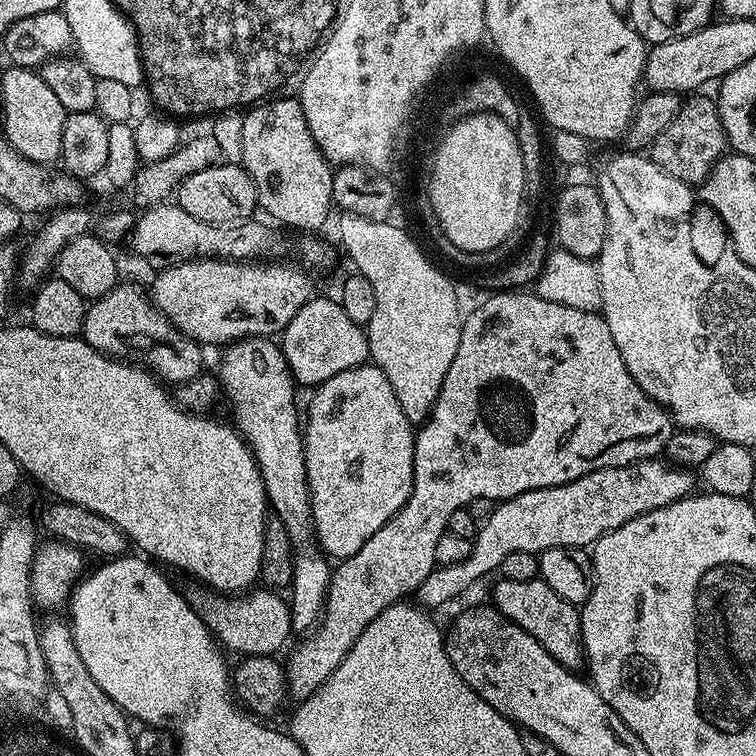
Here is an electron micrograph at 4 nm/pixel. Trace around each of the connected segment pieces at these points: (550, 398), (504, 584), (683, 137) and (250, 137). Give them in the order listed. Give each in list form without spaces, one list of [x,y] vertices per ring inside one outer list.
[[[507,290],[493,291],[485,295],[485,300],[473,310],[472,313],[463,317],[460,325],[460,341],[458,342],[458,354],[454,354],[454,362],[450,362],[450,370],[446,370],[446,382],[442,382],[442,390],[438,394],[438,402],[434,402],[432,412],[427,420],[419,425],[415,433],[416,445],[414,446],[414,482],[412,493],[408,501],[382,526],[382,530],[375,532],[352,556],[345,556],[332,569],[332,577],[328,583],[328,594],[324,599],[324,611],[319,624],[303,637],[304,640],[292,652],[292,657],[286,660],[286,679],[288,681],[288,695],[293,701],[299,702],[310,698],[318,691],[325,682],[338,670],[342,658],[358,642],[358,634],[382,614],[391,604],[399,604],[407,601],[409,597],[419,590],[422,582],[430,578],[430,574],[438,567],[434,558],[434,549],[438,547],[438,538],[442,538],[448,531],[450,514],[459,508],[467,508],[476,498],[490,498],[495,502],[509,500],[523,492],[549,488],[550,486],[562,486],[566,482],[574,482],[582,478],[582,474],[590,474],[594,470],[603,468],[617,468],[633,464],[639,460],[650,460],[659,457],[668,447],[668,439],[674,431],[672,417],[668,415],[668,409],[654,403],[648,395],[634,382],[630,370],[626,370],[626,362],[622,362],[622,354],[618,354],[618,342],[610,335],[610,326],[606,326],[603,315],[599,311],[578,310],[574,306],[562,306],[558,302],[550,302],[546,298],[537,296],[532,290]]]
[[[505,578],[498,579],[492,588],[491,603],[510,622],[522,626],[526,634],[534,637],[562,666],[573,670],[585,667],[584,643],[580,633],[579,607],[566,598],[558,598],[550,586],[542,579],[535,578],[528,581],[512,581]]]
[[[704,94],[689,95],[681,103],[674,122],[670,122],[670,126],[666,126],[666,130],[662,130],[662,134],[658,134],[658,138],[652,141],[650,145],[650,159],[659,168],[666,170],[666,174],[678,178],[682,183],[689,186],[703,184],[707,176],[711,174],[712,167],[720,161],[721,156],[725,155],[726,149],[729,147],[728,136],[724,133],[724,127],[716,109],[715,99],[711,95],[700,95]]]
[[[276,99],[257,103],[243,113],[242,166],[254,182],[256,203],[259,211],[265,212],[265,217],[273,216],[268,218],[277,225],[285,224],[288,228],[304,232],[300,234],[316,234],[327,222],[328,215],[334,212],[334,168],[314,142],[310,126],[306,126],[306,114],[302,114],[299,99]]]

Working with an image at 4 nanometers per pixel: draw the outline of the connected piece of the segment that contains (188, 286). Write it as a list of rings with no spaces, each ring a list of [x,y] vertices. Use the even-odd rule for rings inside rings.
[[[197,258],[169,263],[152,280],[150,295],[153,304],[163,316],[167,316],[178,331],[189,336],[201,346],[220,344],[227,346],[237,340],[249,340],[251,336],[265,338],[283,333],[284,327],[302,310],[302,306],[314,297],[312,280],[303,267],[276,262],[237,262],[223,258]]]

